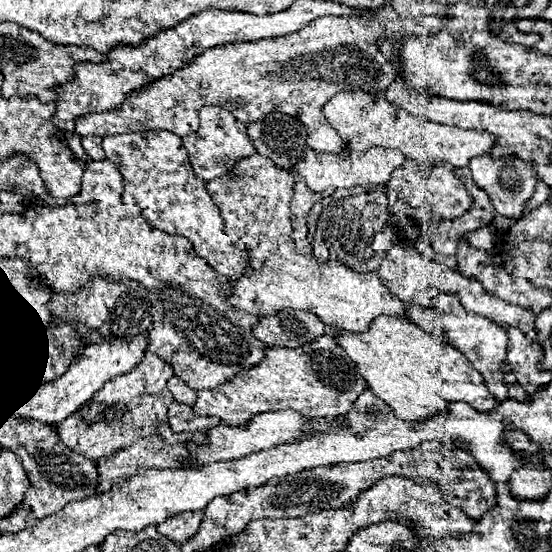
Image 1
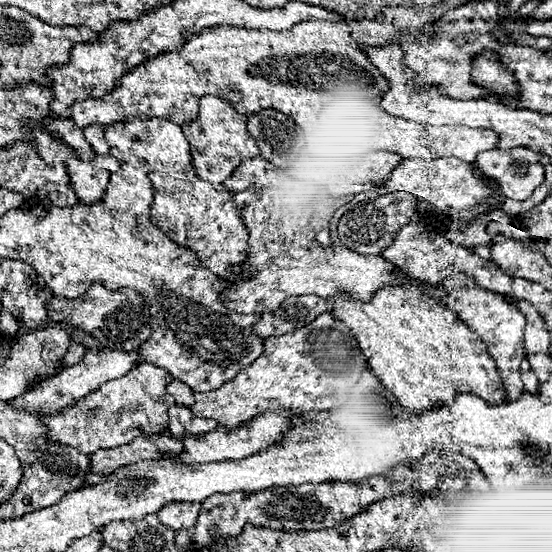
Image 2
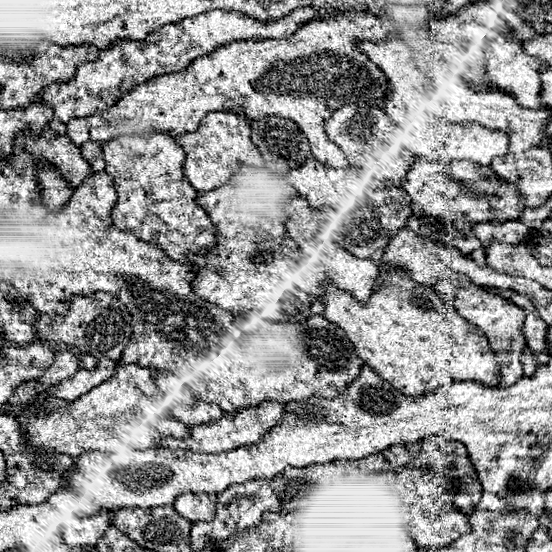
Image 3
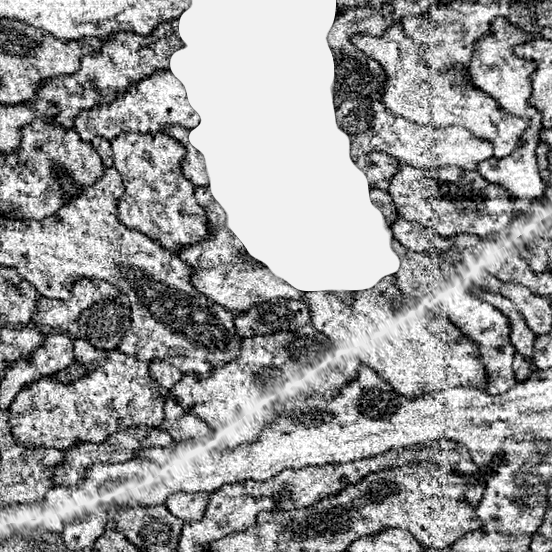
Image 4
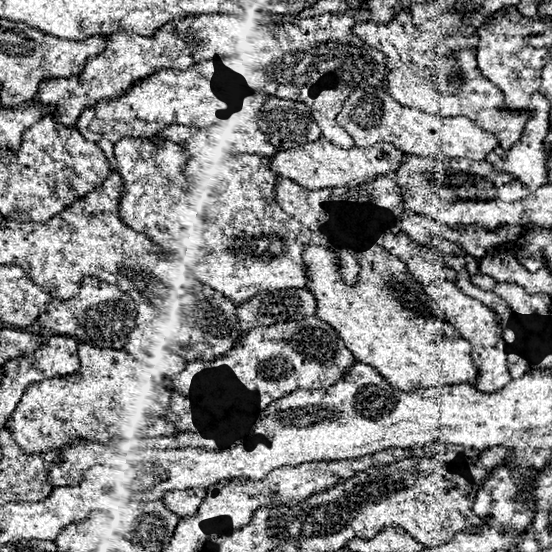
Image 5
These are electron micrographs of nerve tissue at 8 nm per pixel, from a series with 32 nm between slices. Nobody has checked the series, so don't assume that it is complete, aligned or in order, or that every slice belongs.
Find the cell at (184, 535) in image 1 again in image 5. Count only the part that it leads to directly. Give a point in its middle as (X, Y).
(184, 503)

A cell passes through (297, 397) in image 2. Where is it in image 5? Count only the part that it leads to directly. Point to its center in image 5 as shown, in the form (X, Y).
(268, 362)

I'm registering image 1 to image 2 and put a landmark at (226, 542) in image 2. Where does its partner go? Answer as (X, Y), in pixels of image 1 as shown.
(229, 543)

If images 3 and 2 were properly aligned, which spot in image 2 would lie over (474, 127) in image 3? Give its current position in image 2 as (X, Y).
(457, 128)

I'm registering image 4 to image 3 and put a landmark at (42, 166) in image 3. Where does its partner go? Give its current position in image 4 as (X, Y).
(55, 163)

